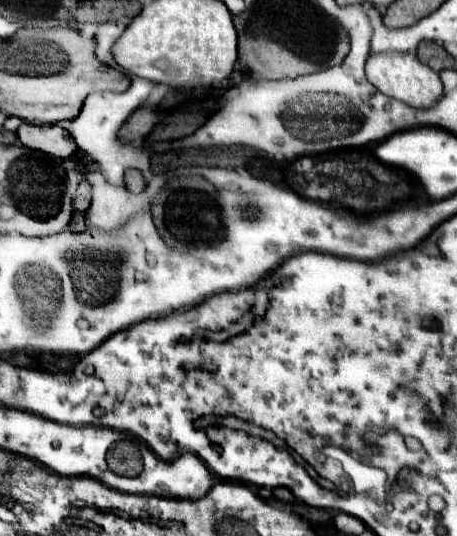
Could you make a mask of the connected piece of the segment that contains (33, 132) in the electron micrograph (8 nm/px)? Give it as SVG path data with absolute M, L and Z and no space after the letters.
M25 123L17 129L17 135L21 145L35 151L43 151L53 157L71 157L73 153L77 153L75 139L71 139L71 133L59 125L37 127Z

